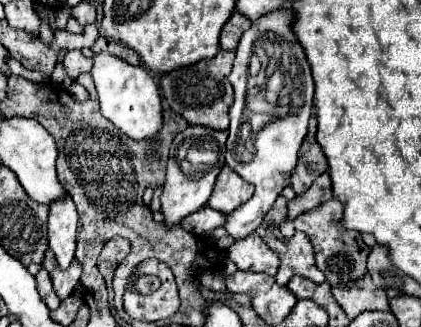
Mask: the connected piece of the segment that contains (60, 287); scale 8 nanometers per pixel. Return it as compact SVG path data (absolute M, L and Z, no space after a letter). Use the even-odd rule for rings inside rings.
M51 249L45 251L43 267L49 271L51 281L53 281L53 289L57 291L59 299L67 299L67 297L73 293L75 285L77 285L79 279L81 279L81 273L83 273L83 267L81 267L81 263L79 263L77 259L73 259L73 263L71 263L67 269L61 269Z

